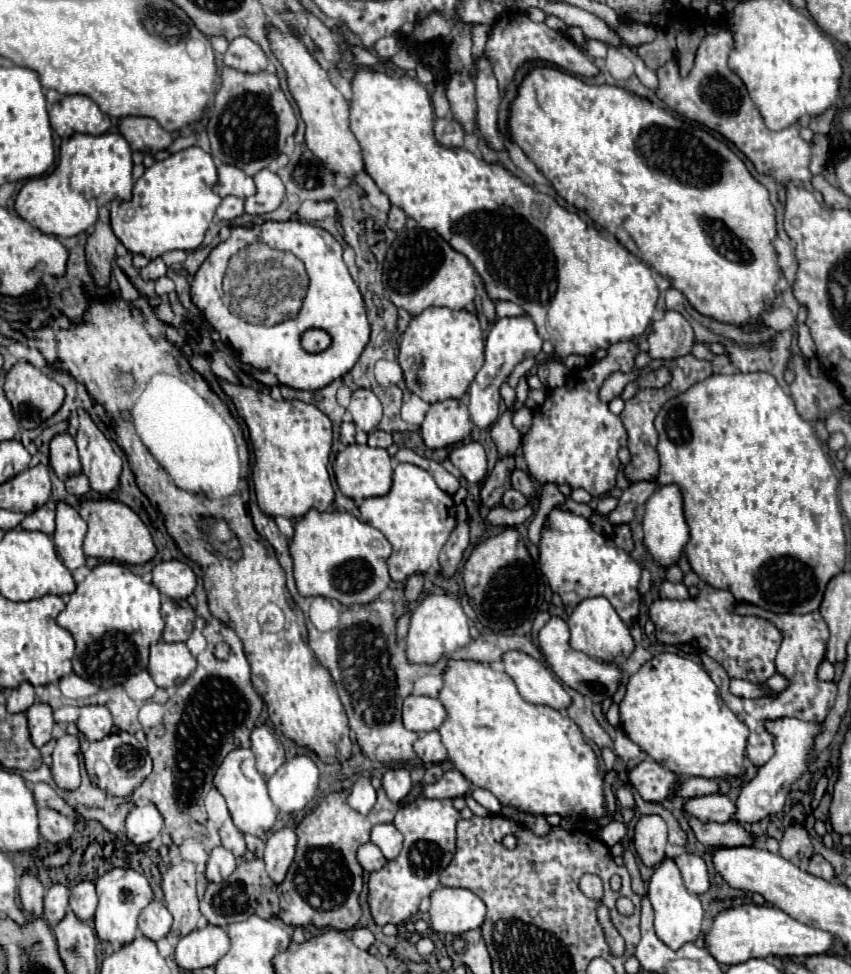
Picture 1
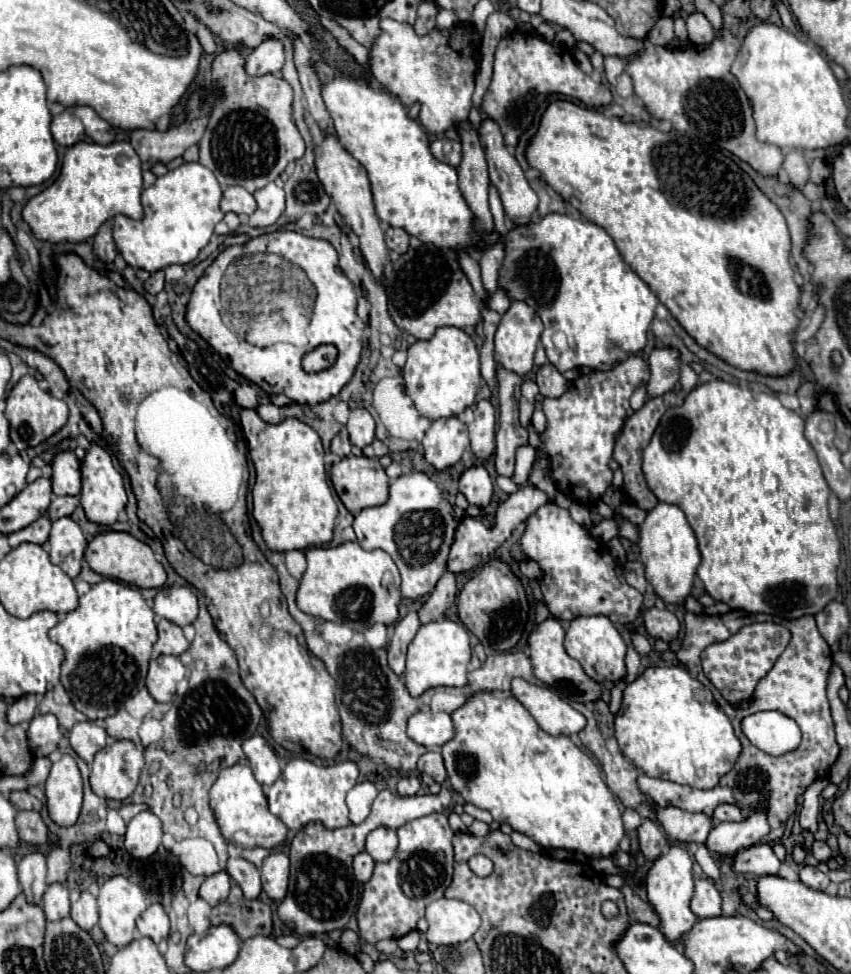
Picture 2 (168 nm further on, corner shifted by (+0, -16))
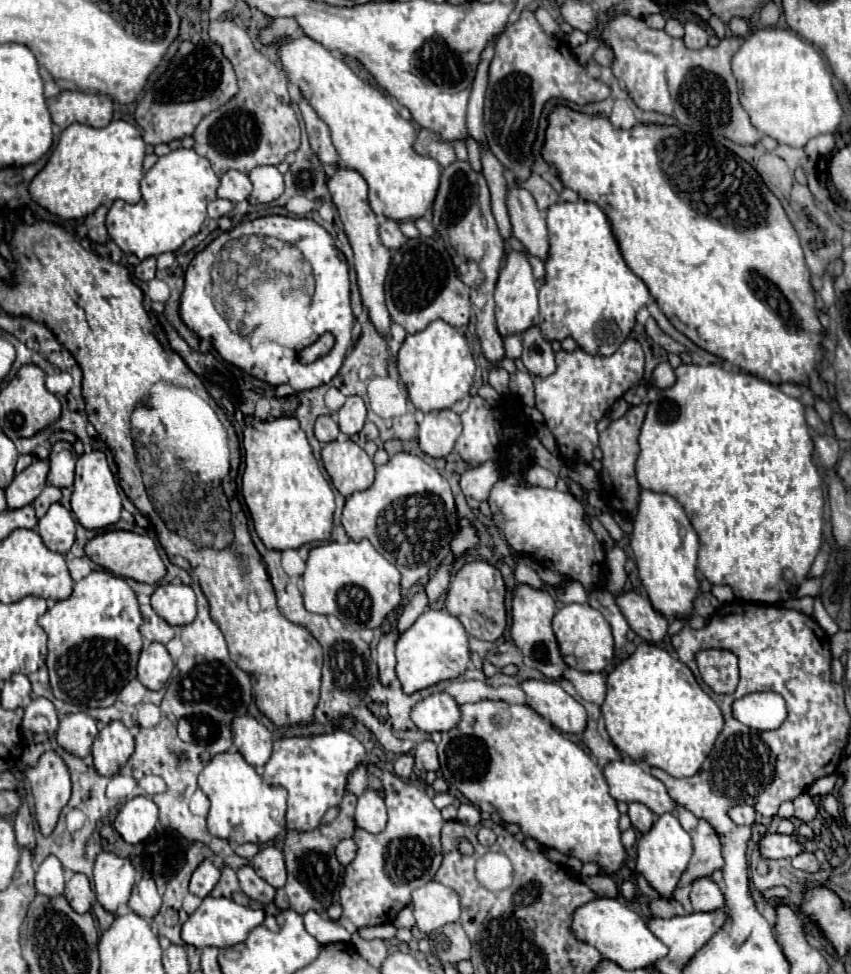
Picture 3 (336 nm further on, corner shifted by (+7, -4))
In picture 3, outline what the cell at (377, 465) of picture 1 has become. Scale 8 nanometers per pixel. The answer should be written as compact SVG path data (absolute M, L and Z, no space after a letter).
M350 438L328 442L322 448L322 462L336 490L342 496L352 496L354 492L366 490L372 486L374 462Z

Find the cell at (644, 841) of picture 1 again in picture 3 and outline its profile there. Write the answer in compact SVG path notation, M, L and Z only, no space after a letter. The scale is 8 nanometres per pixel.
M632 802L628 804L628 816L632 820L632 826L638 830L638 832L648 832L648 828L652 828L654 824L654 812L650 812L644 804L640 802Z

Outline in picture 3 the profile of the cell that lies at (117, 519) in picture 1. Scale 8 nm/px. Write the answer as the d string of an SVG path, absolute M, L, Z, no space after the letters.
M112 530L112 532L104 532L98 534L96 538L92 538L86 544L86 556L102 566L104 570L122 576L122 578L130 578L136 582L144 582L144 584L158 584L164 576L166 576L166 566L156 550L156 544L150 536L140 536L134 532L124 532L124 530Z

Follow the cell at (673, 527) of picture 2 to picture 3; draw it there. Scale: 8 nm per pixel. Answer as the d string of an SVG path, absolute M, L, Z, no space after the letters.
M642 490L630 546L642 586L646 588L654 610L668 620L690 618L694 612L694 600L700 592L696 578L698 536L678 500L668 494Z

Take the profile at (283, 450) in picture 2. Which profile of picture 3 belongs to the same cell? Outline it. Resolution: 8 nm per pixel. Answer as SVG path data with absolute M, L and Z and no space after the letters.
M282 416L272 422L246 418L242 496L254 520L254 530L268 550L298 550L304 544L326 542L336 510L332 485L320 472L306 434L296 420Z

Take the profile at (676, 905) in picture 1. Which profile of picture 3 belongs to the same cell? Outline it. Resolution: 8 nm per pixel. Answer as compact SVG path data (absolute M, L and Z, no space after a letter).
M666 812L658 816L654 826L642 834L638 840L638 860L636 870L660 892L662 898L672 898L672 892L678 886L678 880L688 866L688 860L692 856L692 840L690 834L680 826L678 818L672 812Z

